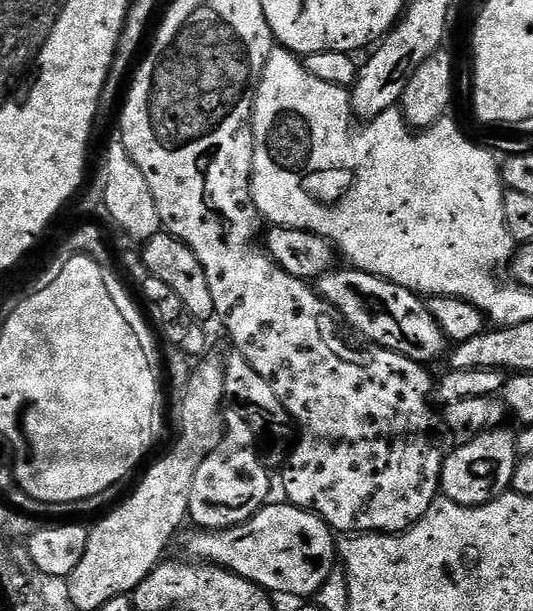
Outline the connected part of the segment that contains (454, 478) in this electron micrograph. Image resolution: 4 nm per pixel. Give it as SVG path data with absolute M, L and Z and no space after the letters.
M495 428L479 434L471 442L461 443L442 463L441 493L462 506L482 506L510 490L516 461L516 438L506 428Z

